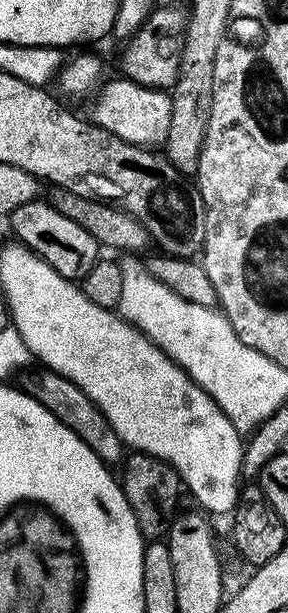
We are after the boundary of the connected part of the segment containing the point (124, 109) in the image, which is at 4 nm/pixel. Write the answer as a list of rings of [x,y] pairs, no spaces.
[[[125,77],[108,81],[93,98],[95,99],[93,124],[133,145],[152,147],[157,145],[156,143],[165,144],[172,117],[170,93],[163,89],[144,88]]]

